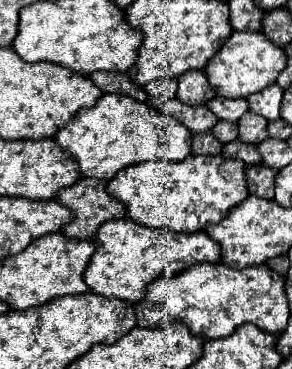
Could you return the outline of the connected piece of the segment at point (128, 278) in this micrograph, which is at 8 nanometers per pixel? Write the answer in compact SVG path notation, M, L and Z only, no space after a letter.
M109 220L95 236L95 254L85 270L85 282L91 292L137 304L145 298L147 286L155 278L169 278L193 264L221 262L221 246L205 232L171 232L167 228L149 228L127 220Z

